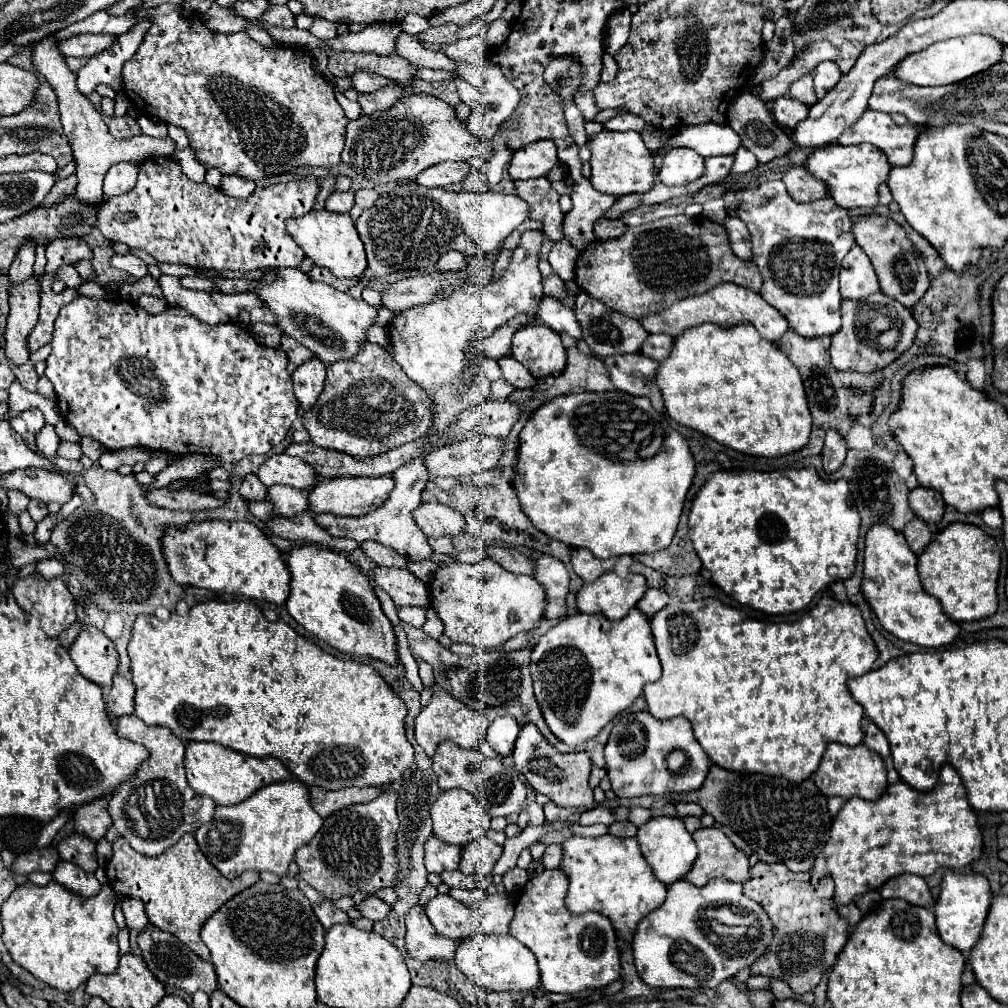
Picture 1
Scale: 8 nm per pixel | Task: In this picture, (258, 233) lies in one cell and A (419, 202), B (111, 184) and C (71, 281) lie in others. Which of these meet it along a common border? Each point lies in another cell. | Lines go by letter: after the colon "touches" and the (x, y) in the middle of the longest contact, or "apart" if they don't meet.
A: apart
B: touches (130, 188)
C: apart

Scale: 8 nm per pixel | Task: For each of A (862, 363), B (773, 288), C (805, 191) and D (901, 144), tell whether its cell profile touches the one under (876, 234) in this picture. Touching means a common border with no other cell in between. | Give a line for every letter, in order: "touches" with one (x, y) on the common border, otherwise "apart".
A: touches (900, 303)
B: touches (852, 232)
C: apart
D: apart

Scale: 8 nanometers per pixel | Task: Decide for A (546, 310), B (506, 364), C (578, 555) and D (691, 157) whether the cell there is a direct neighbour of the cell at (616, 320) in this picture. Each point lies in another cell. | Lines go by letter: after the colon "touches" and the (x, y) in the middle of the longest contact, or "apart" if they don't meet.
A: touches (578, 323)
B: apart
C: apart
D: apart

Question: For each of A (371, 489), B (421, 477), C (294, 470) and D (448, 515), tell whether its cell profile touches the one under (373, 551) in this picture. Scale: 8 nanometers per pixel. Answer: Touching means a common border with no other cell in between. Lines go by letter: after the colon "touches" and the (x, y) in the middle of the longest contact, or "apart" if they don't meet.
A: apart
B: touches (387, 546)
C: apart
D: apart

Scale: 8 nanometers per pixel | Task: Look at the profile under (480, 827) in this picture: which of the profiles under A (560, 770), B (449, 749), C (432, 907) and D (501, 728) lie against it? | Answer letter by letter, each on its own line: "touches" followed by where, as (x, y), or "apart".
A: apart
B: touches (469, 792)
C: apart
D: apart

